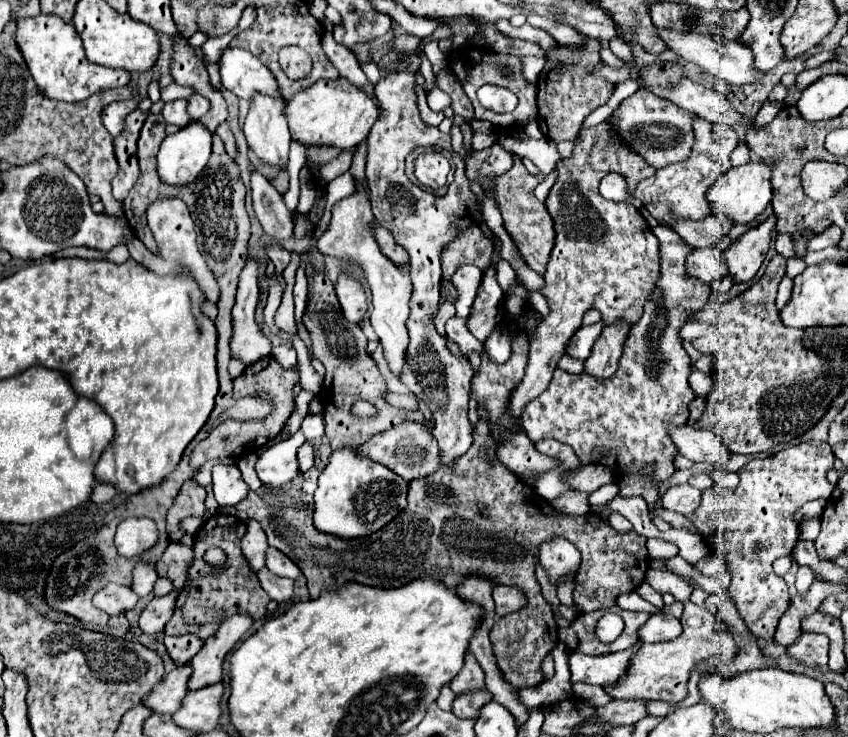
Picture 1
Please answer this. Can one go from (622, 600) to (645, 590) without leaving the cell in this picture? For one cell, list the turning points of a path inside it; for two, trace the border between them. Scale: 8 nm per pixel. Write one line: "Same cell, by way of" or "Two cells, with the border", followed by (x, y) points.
Two cells, with the border (637, 591), (641, 598), (662, 610)

